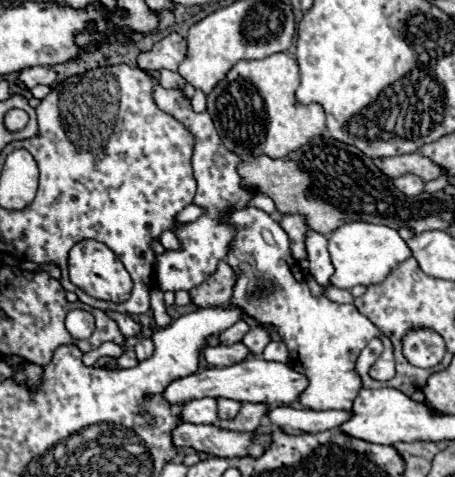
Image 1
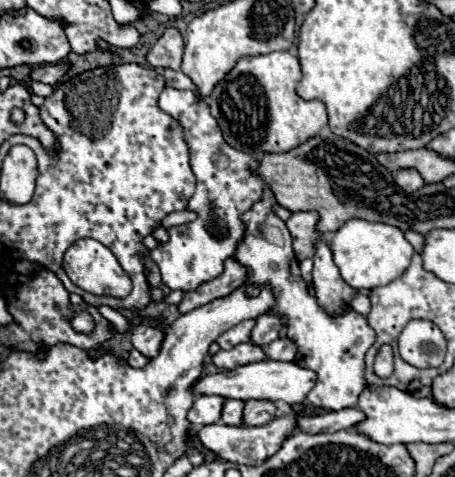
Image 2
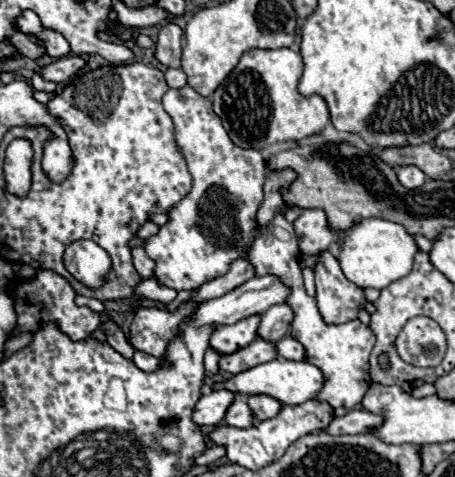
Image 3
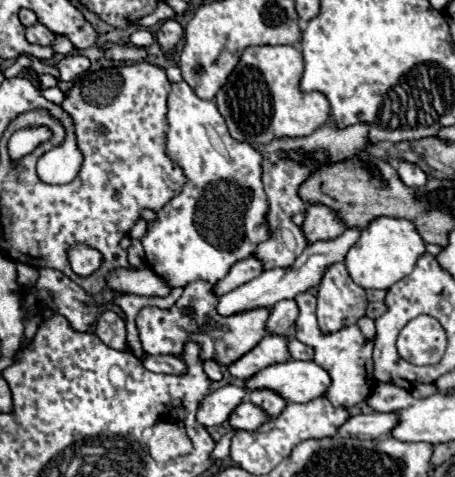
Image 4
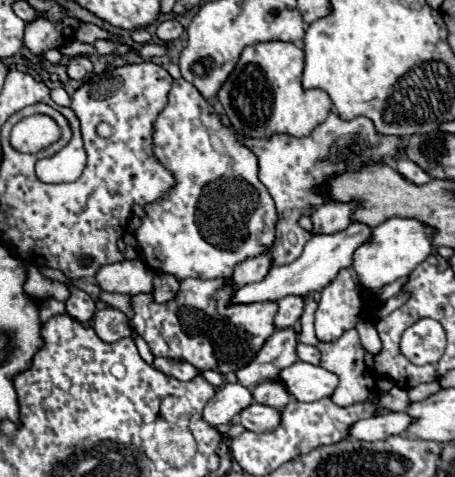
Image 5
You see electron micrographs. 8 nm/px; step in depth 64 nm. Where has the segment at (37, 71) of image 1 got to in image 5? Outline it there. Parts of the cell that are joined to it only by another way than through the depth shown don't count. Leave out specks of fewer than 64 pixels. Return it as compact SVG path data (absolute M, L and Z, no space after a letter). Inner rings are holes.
M74 56L66 64L66 72L72 80L82 80L86 74L92 72L92 62L88 60L88 56Z

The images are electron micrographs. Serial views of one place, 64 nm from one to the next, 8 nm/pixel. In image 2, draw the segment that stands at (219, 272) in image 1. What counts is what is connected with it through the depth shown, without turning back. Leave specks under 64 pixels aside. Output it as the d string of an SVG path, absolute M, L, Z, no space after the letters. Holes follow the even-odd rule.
M228 258L224 262L224 272L204 284L200 284L200 288L186 292L184 300L178 304L178 310L184 314L184 312L200 308L212 300L224 298L224 296L232 294L238 286L242 286L244 280L246 280L246 268L242 264L236 264L236 260Z

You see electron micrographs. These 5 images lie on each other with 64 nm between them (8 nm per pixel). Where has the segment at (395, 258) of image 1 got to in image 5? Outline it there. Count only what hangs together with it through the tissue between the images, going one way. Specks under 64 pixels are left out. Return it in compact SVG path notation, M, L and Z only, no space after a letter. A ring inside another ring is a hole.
M388 218L376 228L372 228L370 238L354 252L352 270L356 272L356 282L362 288L378 290L386 284L396 282L402 276L408 276L420 260L432 252L432 230L418 220L408 218Z

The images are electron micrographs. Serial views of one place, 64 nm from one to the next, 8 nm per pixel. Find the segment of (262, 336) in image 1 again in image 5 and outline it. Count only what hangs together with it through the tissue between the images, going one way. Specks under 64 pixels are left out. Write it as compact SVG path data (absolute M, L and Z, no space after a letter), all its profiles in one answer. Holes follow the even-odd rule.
M286 296L284 300L278 300L278 312L274 316L274 326L278 330L292 328L302 314L302 306L304 302L300 296Z

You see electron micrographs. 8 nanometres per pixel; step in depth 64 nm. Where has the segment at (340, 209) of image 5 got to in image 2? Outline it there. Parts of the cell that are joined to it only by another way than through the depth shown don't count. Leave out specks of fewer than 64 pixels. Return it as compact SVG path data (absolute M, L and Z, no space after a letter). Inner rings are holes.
M296 212L286 220L286 228L290 230L292 238L294 238L294 254L298 260L304 258L312 258L312 244L316 238L320 238L320 232L316 230L316 212Z

